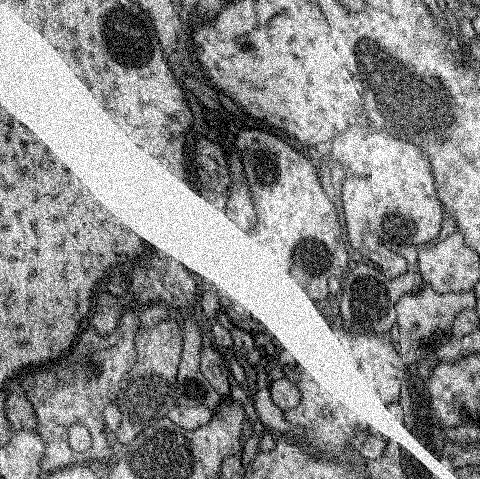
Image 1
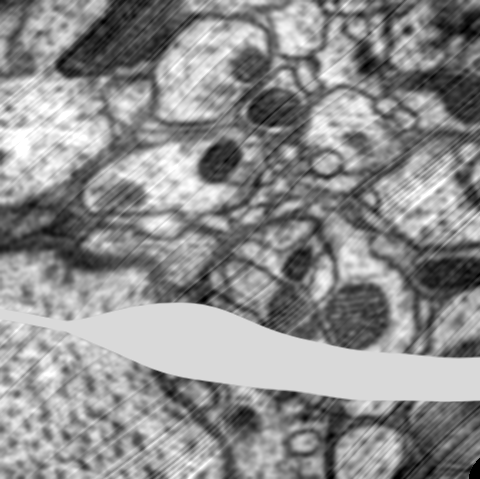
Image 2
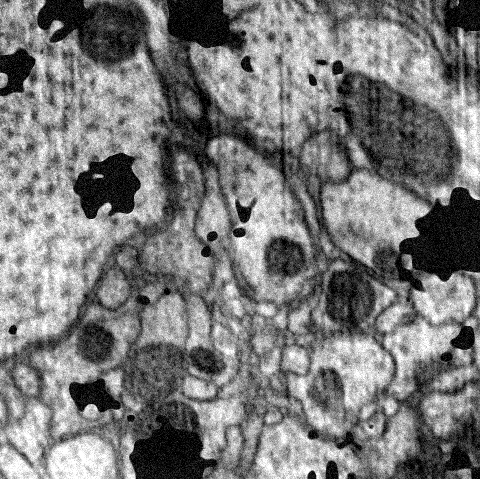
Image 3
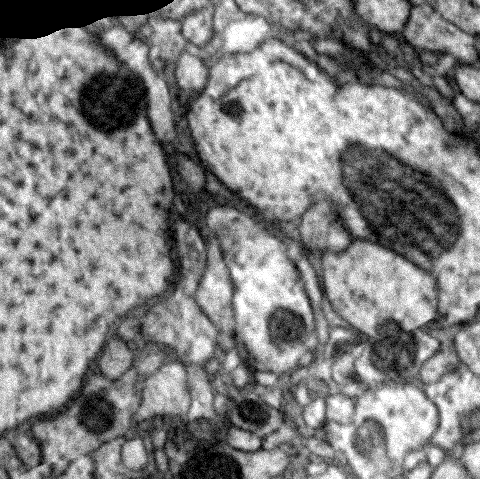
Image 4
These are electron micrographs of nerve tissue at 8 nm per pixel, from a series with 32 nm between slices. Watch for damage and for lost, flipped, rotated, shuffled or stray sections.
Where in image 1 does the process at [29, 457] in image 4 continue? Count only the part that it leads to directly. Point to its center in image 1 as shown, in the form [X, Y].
[22, 416]

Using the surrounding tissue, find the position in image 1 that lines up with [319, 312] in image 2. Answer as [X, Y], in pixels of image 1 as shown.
[160, 422]

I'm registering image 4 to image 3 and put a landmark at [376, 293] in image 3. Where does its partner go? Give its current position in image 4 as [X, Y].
[420, 342]

